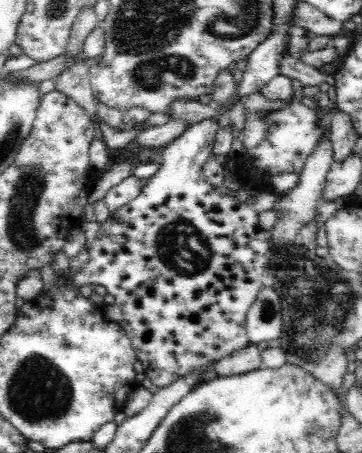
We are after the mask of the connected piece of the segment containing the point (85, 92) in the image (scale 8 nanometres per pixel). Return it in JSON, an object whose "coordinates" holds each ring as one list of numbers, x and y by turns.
{"coordinates":[[80,58,72,67,65,69,61,75,57,76,55,89,81,105,98,127,101,123,98,120,100,117,96,113,96,103,89,81,89,67,84,59]]}

